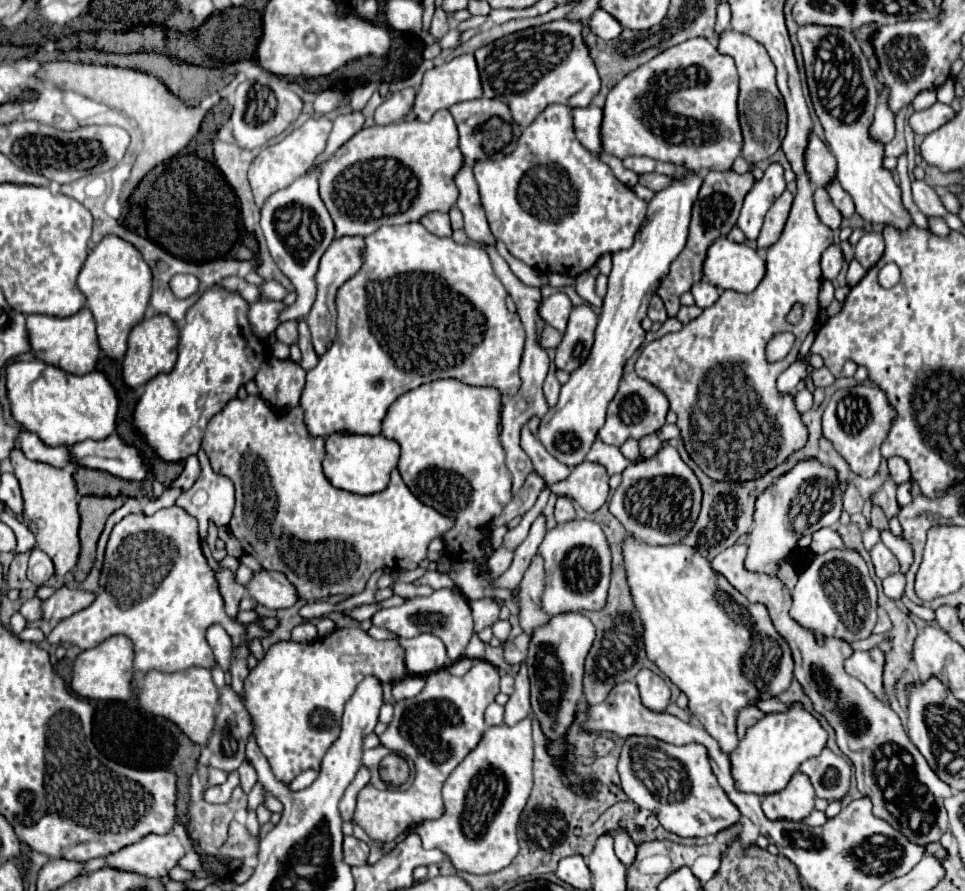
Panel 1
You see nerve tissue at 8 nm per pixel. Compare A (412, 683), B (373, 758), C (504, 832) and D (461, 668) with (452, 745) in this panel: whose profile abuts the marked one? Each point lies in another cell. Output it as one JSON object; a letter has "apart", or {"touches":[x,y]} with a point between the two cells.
{"A":{"touches":[415,695]},"B":{"touches":[379,787]},"C":{"touches":[448,777]},"D":{"touches":[459,675]}}

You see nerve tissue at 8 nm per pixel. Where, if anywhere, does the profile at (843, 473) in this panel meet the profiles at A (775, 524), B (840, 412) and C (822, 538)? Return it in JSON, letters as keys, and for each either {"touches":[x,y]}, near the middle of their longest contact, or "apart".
{"A":{"touches":[834,471]},"B":{"touches":[837,452]},"C":"apart"}

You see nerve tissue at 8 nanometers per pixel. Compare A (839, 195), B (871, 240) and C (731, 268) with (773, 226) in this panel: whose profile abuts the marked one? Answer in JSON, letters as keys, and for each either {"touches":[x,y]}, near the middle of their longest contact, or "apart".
{"A":"apart","B":"apart","C":{"touches":[759,253]}}

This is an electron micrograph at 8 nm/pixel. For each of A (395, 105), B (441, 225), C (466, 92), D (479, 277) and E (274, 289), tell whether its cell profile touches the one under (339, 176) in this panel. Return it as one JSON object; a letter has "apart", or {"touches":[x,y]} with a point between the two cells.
{"A":{"touches":[386,124]},"B":{"touches":[432,212]},"C":{"touches":[432,116]},"D":{"touches":[392,224]},"E":"apart"}

